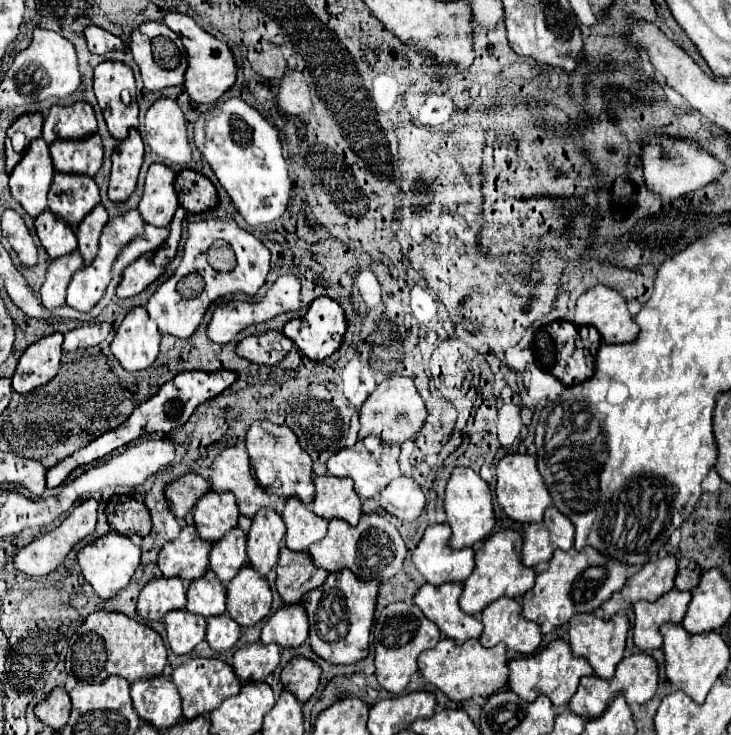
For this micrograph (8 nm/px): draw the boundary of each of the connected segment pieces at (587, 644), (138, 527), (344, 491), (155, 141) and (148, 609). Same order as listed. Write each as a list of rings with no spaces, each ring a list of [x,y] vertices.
[[[576,613],[570,619],[570,645],[572,645],[574,655],[584,657],[600,679],[610,679],[614,677],[616,665],[624,657],[628,629],[630,629],[630,619],[624,613],[618,613],[608,621],[598,617],[596,613]]]
[[[128,495],[112,497],[106,507],[106,517],[110,527],[126,537],[132,537],[132,535],[146,537],[152,529],[150,513],[146,505]]]
[[[332,475],[316,477],[316,499],[312,509],[324,519],[344,519],[352,527],[358,525],[362,515],[360,497],[354,493],[350,479],[340,479]]]
[[[158,99],[146,113],[146,139],[150,149],[160,155],[164,161],[168,163],[180,163],[186,165],[192,161],[192,149],[190,149],[190,141],[188,141],[188,133],[186,133],[186,121],[184,121],[184,113],[180,111],[180,107],[176,105],[176,101],[172,99]]]
[[[152,579],[138,597],[138,615],[144,621],[160,621],[168,611],[186,607],[186,589],[180,579]]]

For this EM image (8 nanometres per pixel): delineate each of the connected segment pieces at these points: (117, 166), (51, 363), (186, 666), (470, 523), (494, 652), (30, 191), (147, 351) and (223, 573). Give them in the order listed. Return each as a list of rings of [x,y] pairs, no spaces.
[[[136,129],[130,131],[126,141],[122,141],[112,155],[112,173],[108,183],[108,197],[114,203],[124,203],[136,189],[138,171],[142,167],[144,145]]]
[[[54,333],[42,337],[38,343],[30,345],[24,351],[12,377],[12,387],[16,393],[28,393],[40,385],[50,383],[58,375],[62,357],[60,345],[62,345],[62,335]]]
[[[188,659],[172,673],[172,683],[176,685],[182,697],[182,715],[184,719],[194,719],[198,715],[208,715],[224,699],[238,695],[242,683],[234,675],[232,667],[220,659]]]
[[[456,467],[448,479],[446,485],[446,501],[444,501],[444,509],[448,515],[448,525],[452,527],[452,541],[450,545],[454,549],[464,549],[464,547],[472,547],[478,541],[484,541],[496,519],[494,519],[494,509],[492,509],[492,495],[490,495],[490,487],[488,483],[470,467]]]
[[[442,639],[434,649],[428,649],[418,657],[420,673],[434,683],[438,689],[442,689],[452,701],[464,701],[472,695],[490,697],[492,693],[506,687],[508,681],[508,657],[506,657],[506,645],[496,647],[482,647],[478,639],[470,639],[462,645]]]
[[[36,139],[28,145],[24,157],[10,175],[10,193],[32,219],[46,209],[46,195],[52,185],[52,177],[54,165],[48,145],[46,141]]]
[[[134,307],[116,331],[110,349],[126,371],[136,373],[144,371],[156,361],[160,337],[162,335],[158,333],[154,321],[148,317],[146,309]]]
[[[232,529],[210,551],[210,569],[226,585],[246,565],[246,533]]]

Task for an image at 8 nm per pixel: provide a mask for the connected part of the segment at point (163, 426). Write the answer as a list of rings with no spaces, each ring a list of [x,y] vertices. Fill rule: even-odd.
[[[186,371],[176,375],[172,381],[168,381],[154,397],[150,397],[148,401],[144,401],[140,407],[134,409],[134,413],[116,429],[110,429],[110,433],[102,433],[102,437],[98,437],[98,441],[86,445],[86,449],[80,449],[78,453],[66,457],[64,461],[60,461],[58,465],[54,465],[54,469],[46,471],[46,487],[58,487],[64,483],[64,479],[80,465],[88,465],[100,457],[106,457],[108,453],[116,451],[118,447],[146,435],[146,433],[170,433],[172,429],[184,425],[192,413],[196,411],[198,405],[202,405],[204,401],[220,395],[226,387],[230,387],[236,381],[236,373],[232,371],[218,371],[218,373],[206,373],[206,371]]]

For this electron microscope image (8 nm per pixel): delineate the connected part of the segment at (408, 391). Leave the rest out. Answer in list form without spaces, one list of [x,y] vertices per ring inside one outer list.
[[[392,377],[382,381],[376,391],[366,399],[366,403],[360,409],[360,433],[358,439],[364,439],[368,435],[378,435],[386,443],[402,445],[404,441],[416,437],[426,421],[426,407],[416,391],[412,379],[408,377]]]

